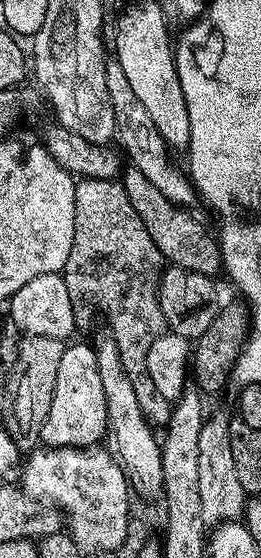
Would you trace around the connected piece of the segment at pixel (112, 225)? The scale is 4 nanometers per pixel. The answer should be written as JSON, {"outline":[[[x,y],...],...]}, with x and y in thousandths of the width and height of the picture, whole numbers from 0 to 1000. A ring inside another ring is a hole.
{"outline":[[[326,321],[310,339],[287,339],[287,423],[280,446],[264,453],[264,468],[234,487],[249,511],[264,518],[264,532],[280,539],[307,573],[349,565],[349,548],[368,543],[395,556],[410,579],[425,584],[421,606],[448,618],[448,633],[464,633],[464,647],[479,654],[487,670],[529,676],[513,681],[525,719],[556,740],[563,756],[598,767],[636,767],[655,753],[659,717],[617,711],[586,690],[586,683],[559,676],[563,642],[571,625],[605,600],[628,599],[632,581],[617,547],[609,545],[609,500],[632,484],[632,466],[617,446],[586,439],[586,425],[571,425],[571,410],[540,398],[540,389],[510,385],[502,378],[464,378],[464,367],[402,367],[402,349],[379,349],[379,332],[364,321]]]}

